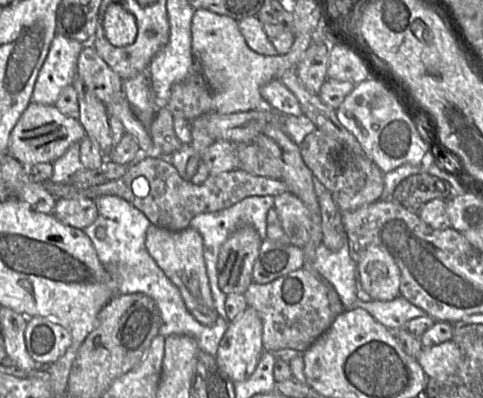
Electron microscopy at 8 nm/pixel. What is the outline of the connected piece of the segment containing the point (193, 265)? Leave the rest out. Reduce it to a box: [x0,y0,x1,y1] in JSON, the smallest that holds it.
[145,225,219,326]

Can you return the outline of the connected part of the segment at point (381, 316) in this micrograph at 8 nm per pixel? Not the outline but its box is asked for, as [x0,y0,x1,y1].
[345,295,427,331]

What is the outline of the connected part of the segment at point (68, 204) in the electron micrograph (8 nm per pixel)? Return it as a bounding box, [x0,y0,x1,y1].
[52,197,98,229]

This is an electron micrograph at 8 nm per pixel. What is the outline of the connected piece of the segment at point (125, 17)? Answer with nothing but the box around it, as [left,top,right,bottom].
[103,2,138,47]

